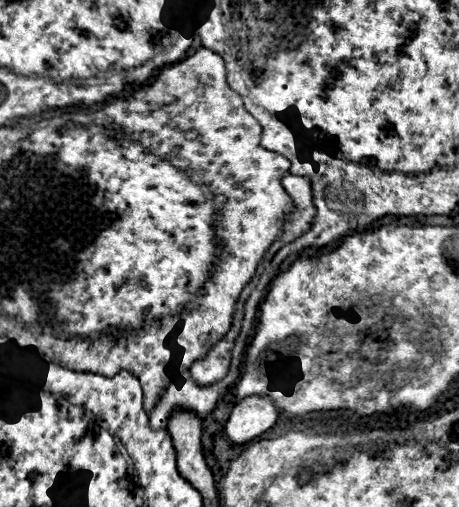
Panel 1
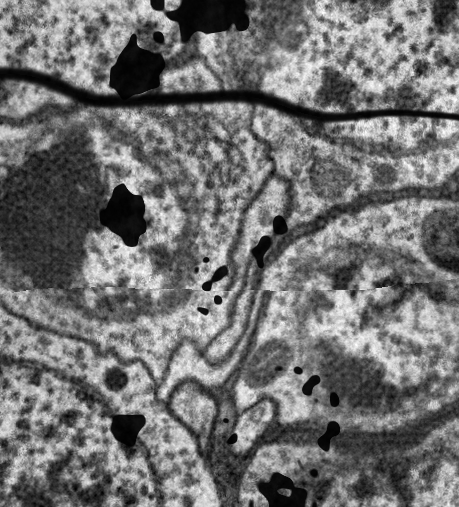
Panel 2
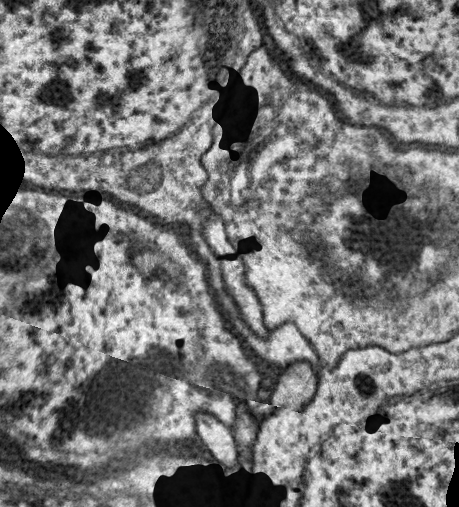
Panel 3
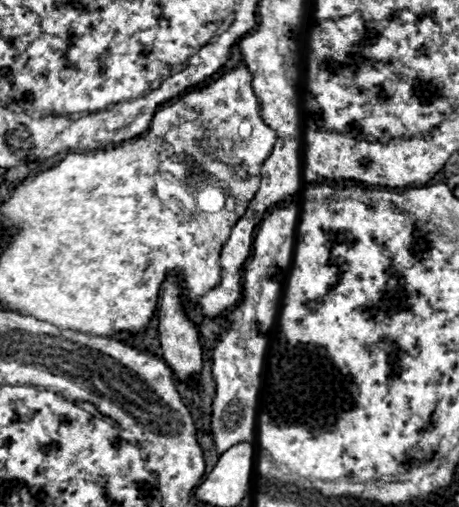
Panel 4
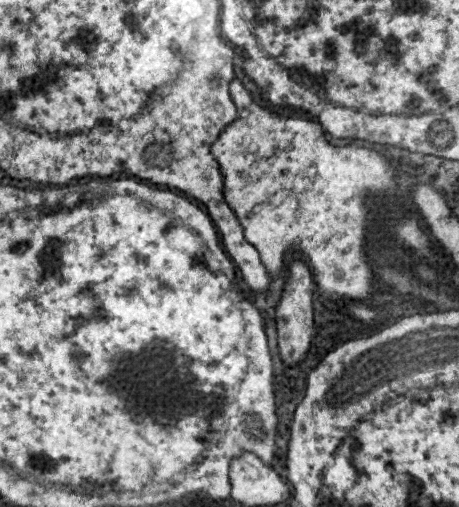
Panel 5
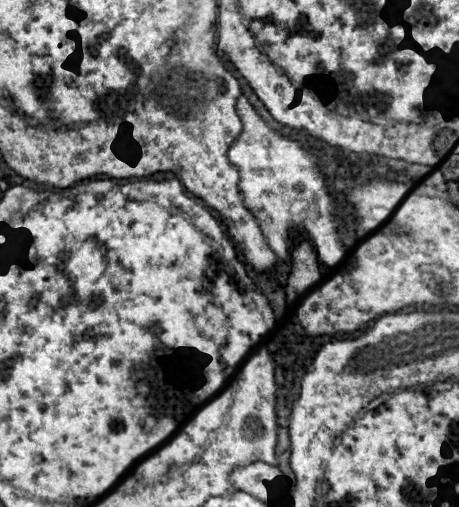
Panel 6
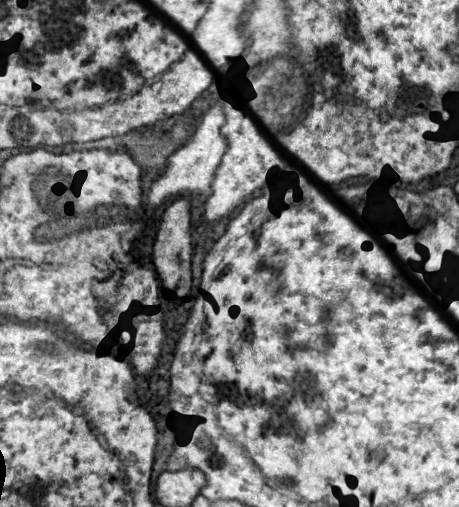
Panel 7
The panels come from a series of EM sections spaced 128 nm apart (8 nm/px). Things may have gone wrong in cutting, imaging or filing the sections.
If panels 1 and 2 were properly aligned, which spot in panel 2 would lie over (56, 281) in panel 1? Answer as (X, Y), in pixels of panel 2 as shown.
(61, 275)

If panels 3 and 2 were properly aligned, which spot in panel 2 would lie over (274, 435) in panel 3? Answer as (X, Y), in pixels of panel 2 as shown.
(185, 437)

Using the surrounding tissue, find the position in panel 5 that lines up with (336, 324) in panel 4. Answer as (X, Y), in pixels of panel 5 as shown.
(106, 326)

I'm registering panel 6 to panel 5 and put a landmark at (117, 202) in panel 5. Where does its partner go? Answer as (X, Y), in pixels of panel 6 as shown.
(122, 208)

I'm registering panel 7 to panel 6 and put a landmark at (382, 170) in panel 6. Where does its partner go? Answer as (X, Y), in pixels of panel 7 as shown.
(83, 154)

